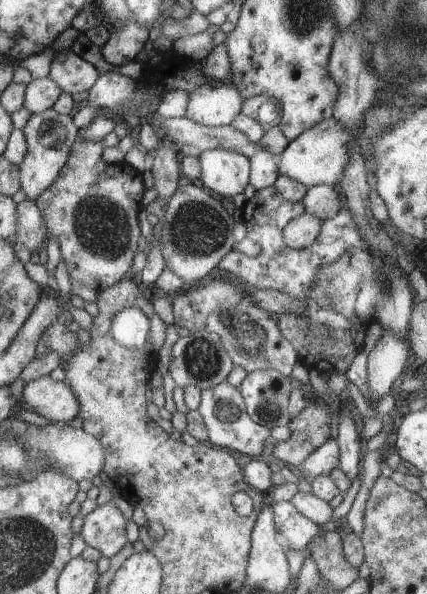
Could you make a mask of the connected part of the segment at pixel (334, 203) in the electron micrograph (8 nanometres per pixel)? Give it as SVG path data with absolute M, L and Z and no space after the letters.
M315 185L306 189L301 202L304 212L317 216L319 220L330 219L344 207L345 202L332 186Z

